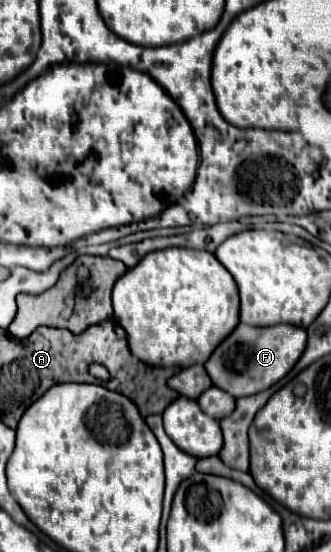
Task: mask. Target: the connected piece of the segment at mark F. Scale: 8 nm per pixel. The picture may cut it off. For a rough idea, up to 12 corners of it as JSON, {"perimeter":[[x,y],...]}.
{"perimeter":[[240,323],[206,361],[216,387],[256,395],[300,359],[306,331]]}

